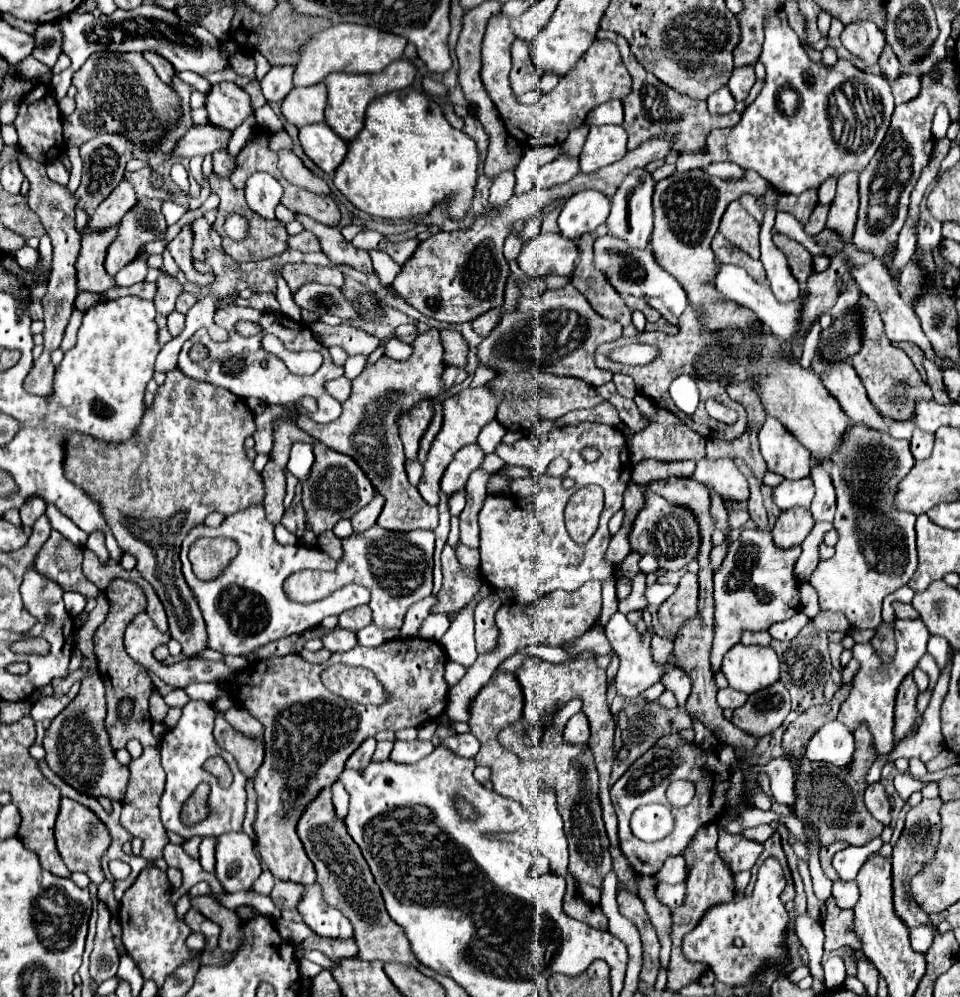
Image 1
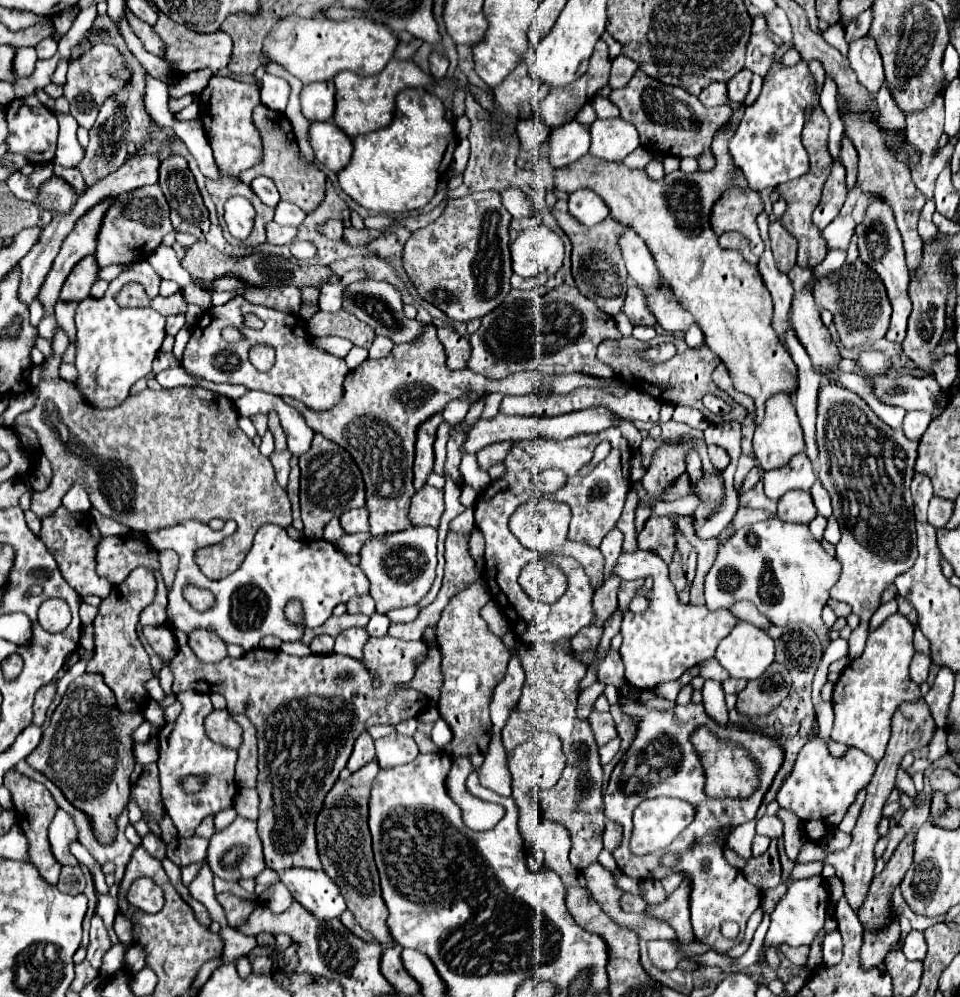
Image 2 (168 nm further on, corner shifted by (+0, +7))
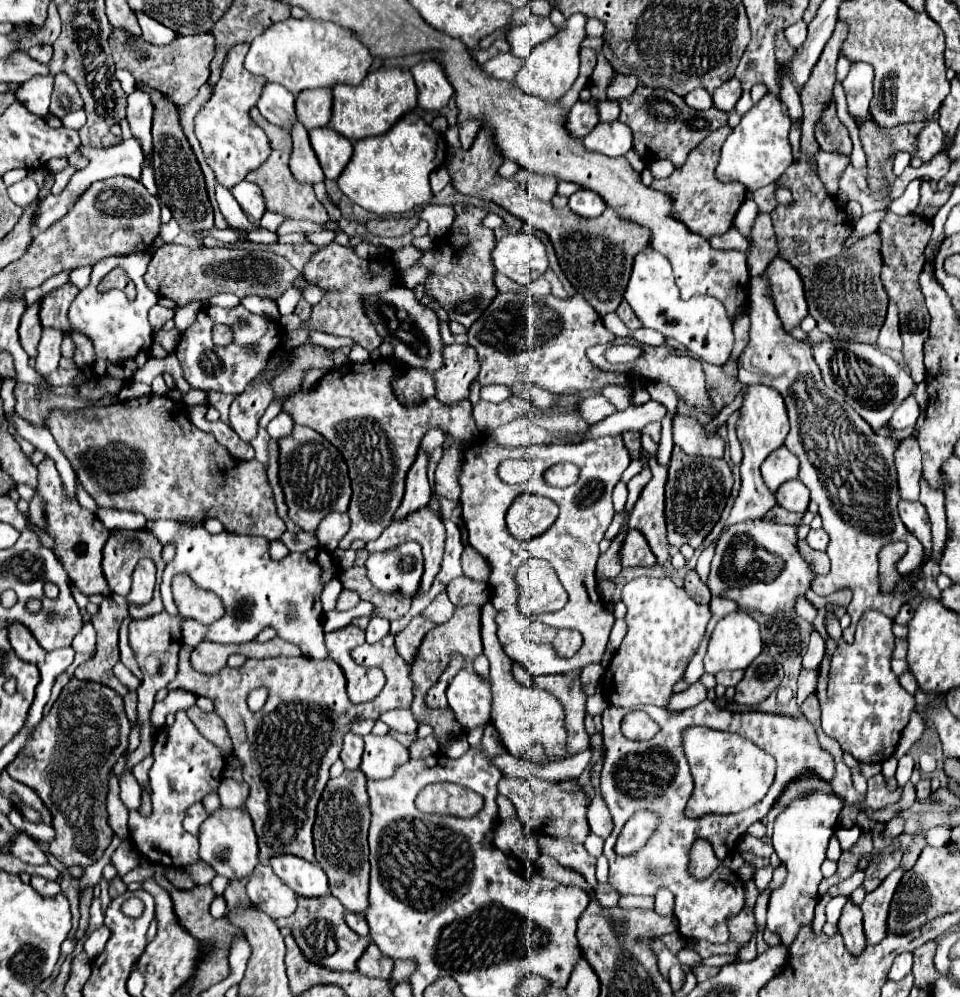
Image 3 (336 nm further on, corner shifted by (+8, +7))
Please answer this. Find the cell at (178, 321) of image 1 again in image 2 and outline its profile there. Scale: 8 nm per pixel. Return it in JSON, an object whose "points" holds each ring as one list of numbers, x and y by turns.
{"points":[[185,325,177,335,175,335,175,347,173,347,173,353,181,359,181,353,183,353,183,349,185,349,185,345,187,345,187,341,189,341,189,325]]}

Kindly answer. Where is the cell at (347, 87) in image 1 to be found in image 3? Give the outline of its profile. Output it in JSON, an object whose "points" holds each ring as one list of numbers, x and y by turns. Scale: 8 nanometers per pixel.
{"points":[[377,69,365,77,357,87,353,85,335,85,333,87,333,119,329,123,339,135,347,137,351,143,357,143,365,137,385,135,405,113,417,107,417,89,409,71]]}

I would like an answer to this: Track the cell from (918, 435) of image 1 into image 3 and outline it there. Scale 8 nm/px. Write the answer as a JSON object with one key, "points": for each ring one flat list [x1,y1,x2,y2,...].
{"points":[[909,395,891,415,889,419,889,427,895,429,895,431,901,431,909,425,913,425,919,417,919,405,917,405,917,399,913,395]]}

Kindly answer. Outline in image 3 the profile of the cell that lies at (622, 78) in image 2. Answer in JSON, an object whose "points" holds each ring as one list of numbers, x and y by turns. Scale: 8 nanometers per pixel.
{"points":[[615,75,615,81,607,89,609,99,625,99,639,87,639,79,635,75]]}

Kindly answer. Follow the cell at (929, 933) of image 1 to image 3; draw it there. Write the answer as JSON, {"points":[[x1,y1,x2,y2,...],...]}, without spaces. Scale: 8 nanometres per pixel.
{"points":[[901,953,895,957,889,973,887,973,887,979,889,981,901,981,905,975,911,973,911,965,913,965,913,955,911,953]]}

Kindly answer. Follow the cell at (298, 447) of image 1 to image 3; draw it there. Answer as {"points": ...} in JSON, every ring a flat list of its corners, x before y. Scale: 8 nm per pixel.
{"points":[[281,411,275,419,269,421,269,425,267,425,267,433,271,435,271,439,281,439,281,437,291,435,293,425,295,425,295,423,293,423,291,415,285,413,285,411]]}

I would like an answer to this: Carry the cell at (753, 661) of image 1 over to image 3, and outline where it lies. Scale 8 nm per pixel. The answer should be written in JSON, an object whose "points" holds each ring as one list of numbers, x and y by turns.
{"points":[[737,609,717,621,711,641,709,641,707,655,705,655,705,671,715,675,717,671,747,669,747,665,751,665,751,661,761,653,761,649,763,649,763,641,761,641,757,621,749,613]]}

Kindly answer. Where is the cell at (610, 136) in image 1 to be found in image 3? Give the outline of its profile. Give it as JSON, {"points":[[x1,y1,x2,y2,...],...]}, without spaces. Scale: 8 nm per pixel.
{"points":[[621,121,599,123,585,139,585,147,607,157,621,157,631,149,631,129]]}

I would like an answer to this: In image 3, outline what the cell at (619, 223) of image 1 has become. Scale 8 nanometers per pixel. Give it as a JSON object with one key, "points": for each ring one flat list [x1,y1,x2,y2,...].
{"points":[[647,249,635,257,633,273,625,291,625,301,631,305,643,327,655,329,665,337,679,341,701,361,723,365,727,363,733,349,733,329,731,319,721,301,715,297,693,297,691,303,679,299,679,289,673,279,671,263,659,251]]}

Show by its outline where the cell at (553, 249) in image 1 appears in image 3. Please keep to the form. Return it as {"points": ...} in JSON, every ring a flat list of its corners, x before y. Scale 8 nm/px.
{"points":[[509,233,499,239,491,253,491,261,495,273,507,275,521,287,527,287,547,269,545,245,535,235,525,233]]}

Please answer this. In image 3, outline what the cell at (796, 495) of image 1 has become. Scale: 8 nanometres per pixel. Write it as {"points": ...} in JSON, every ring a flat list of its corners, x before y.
{"points":[[785,445,775,449,761,465,763,481,771,491,777,491,779,485,785,481,797,479,797,473,799,473,799,459,789,449,785,449]]}

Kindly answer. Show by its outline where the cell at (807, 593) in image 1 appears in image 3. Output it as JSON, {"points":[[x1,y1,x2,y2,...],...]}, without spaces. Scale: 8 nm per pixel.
{"points":[[812,631,807,651,802,657,804,669,817,670,825,654,825,642,818,631]]}

